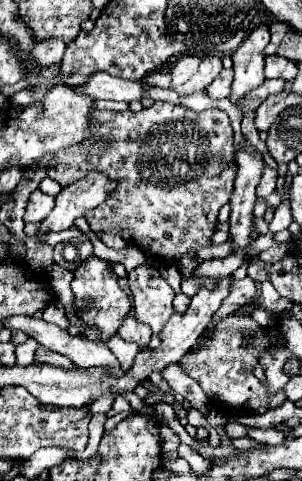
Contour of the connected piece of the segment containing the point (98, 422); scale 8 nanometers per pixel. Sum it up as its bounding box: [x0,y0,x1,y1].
[75,414,107,460]

